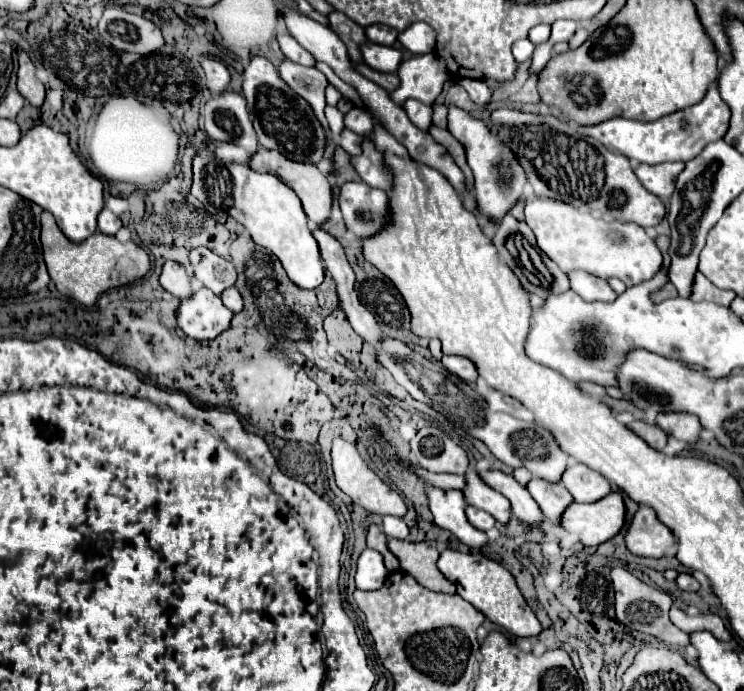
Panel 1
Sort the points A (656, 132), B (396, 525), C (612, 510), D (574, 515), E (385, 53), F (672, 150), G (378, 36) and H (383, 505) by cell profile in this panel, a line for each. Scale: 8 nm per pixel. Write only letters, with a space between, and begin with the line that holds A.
A F
B
C D
E
G
H

